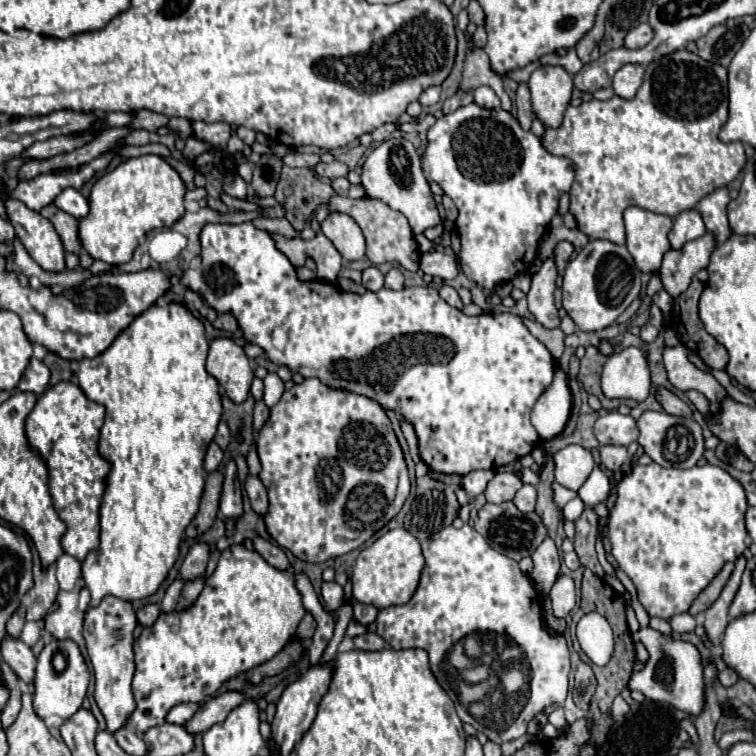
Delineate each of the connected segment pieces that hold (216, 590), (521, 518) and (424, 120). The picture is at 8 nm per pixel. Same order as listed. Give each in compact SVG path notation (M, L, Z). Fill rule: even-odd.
M232 546L222 552L214 574L206 580L196 604L178 614L160 614L152 628L142 628L140 638L134 642L136 674L132 680L132 692L136 710L128 718L128 724L140 734L164 722L168 710L184 700L206 700L214 696L222 682L234 678L240 672L248 672L270 658L274 658L294 636L298 622L304 616L302 600L294 588L294 570L280 572L270 566L258 552L250 552L244 546Z
M512 502L486 504L482 510L478 510L478 518L474 520L474 528L480 534L484 534L484 538L490 542L490 546L496 552L500 552L512 560L522 560L524 556L530 556L542 544L542 540L548 536L548 530L540 522L536 512L524 514Z
M428 114L428 116L418 118L416 122L402 124L402 126L400 126L400 130L402 130L402 132L418 132L421 138L421 155L423 155L425 146L427 144L426 134L428 132L428 128L430 128L434 122L436 122L436 118L434 118L432 114Z

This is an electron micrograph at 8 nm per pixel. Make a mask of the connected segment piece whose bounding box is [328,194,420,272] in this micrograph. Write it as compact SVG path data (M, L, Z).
M334 194L328 200L328 210L330 212L344 212L350 218L354 218L358 222L358 226L364 232L366 238L366 254L370 258L372 264L384 264L384 262L398 262L402 268L416 272L420 266L420 250L418 250L418 242L414 240L412 228L408 224L408 220L404 218L404 214L392 210L386 202L380 202L378 198L350 198L350 196L340 196Z

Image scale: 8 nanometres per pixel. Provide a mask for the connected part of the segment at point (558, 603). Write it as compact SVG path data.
M562 576L556 580L556 584L552 586L550 592L550 600L552 600L552 610L556 618L566 618L568 612L574 608L576 604L576 592L574 592L574 582L568 576Z

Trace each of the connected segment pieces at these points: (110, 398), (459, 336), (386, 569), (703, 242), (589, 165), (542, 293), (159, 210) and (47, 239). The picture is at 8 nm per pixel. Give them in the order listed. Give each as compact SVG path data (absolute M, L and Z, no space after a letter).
M154 304L152 308L148 308L144 314L140 314L116 340L114 344L104 350L102 354L98 354L96 358L82 358L78 362L78 386L82 388L82 392L92 400L98 402L106 408L106 418L104 418L104 426L100 430L100 444L98 444L98 452L104 460L110 462L110 474L108 474L108 482L106 482L106 492L100 504L100 544L96 550L88 552L86 560L82 562L82 580L84 586L90 590L90 606L98 606L100 600L104 596L116 596L122 598L126 602L136 602L136 600L144 600L148 596L152 596L160 584L166 580L168 572L172 570L178 554L180 554L180 542L184 536L184 528L188 526L188 522L192 522L192 518L196 516L198 504L200 504L200 494L204 492L204 454L208 444L212 442L220 416L222 416L222 404L220 404L220 396L218 396L218 382L212 374L208 374L206 370L206 358L208 358L208 340L204 334L204 324L194 318L184 306L180 304L168 304L168 306L160 306Z
M244 222L244 224L206 224L204 230L200 232L200 266L194 270L184 270L180 276L180 284L192 292L196 292L206 306L210 306L212 310L220 312L220 314L232 314L238 320L238 326L244 334L244 338L252 344L258 344L264 354L276 364L276 366L288 366L290 372L298 372L302 378L318 378L320 382L324 382L328 388L336 388L336 390L348 390L360 396L366 396L374 402L378 402L384 410L392 410L396 412L402 420L410 422L416 430L418 436L418 448L420 448L420 458L424 460L424 464L440 474L470 474L472 470L478 468L490 468L496 470L504 464L510 464L514 460L520 460L522 456L530 454L538 442L540 436L534 430L532 422L530 422L530 410L536 404L536 400L540 398L540 394L552 384L554 376L552 376L552 354L548 352L548 348L530 334L530 330L524 326L522 318L510 314L510 312L492 312L492 314L480 314L480 316L466 316L462 314L458 308L448 306L436 288L432 286L412 286L412 288L402 288L402 290L388 290L382 288L378 292L370 292L366 290L364 294L354 294L354 292L344 292L340 290L336 284L324 282L324 280L310 280L304 282L298 278L296 268L292 266L292 262L288 260L288 256L284 252L280 252L276 248L274 238L266 232L266 230L258 230L252 222Z
M404 528L388 530L372 546L364 548L358 554L350 576L352 594L358 602L376 606L378 610L396 604L406 604L418 588L422 568L424 568L424 558L420 552L420 542Z
M704 234L698 240L688 242L680 252L678 250L668 250L662 266L660 266L660 276L664 288L670 292L672 298L678 298L690 284L692 276L708 266L710 254L714 250L714 238L710 234Z
M678 50L646 68L644 82L634 100L610 98L606 102L590 100L578 108L568 106L564 122L558 128L546 128L542 146L554 154L574 162L576 178L570 188L570 212L578 228L590 238L602 238L625 244L623 213L628 206L640 206L670 218L684 210L696 208L700 198L716 188L728 186L744 168L746 154L742 142L720 142L718 132L728 118L728 72L720 64L710 64L700 56Z
M554 254L542 264L542 268L532 276L532 288L528 292L528 310L544 328L558 328L560 318L554 308L554 282L556 282L556 262Z
M146 154L122 162L116 170L104 174L92 188L90 214L80 220L82 248L106 264L124 264L132 258L144 232L170 228L184 216L186 184L180 174L156 154Z
M6 198L4 206L16 236L20 238L28 254L40 264L40 268L48 272L64 270L64 246L52 222L48 222L36 210L30 210L16 198Z

